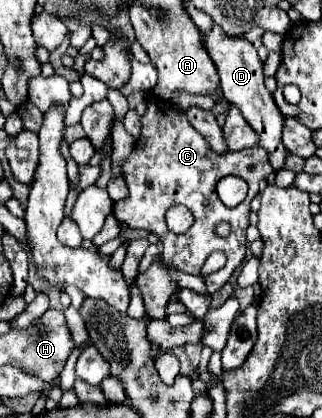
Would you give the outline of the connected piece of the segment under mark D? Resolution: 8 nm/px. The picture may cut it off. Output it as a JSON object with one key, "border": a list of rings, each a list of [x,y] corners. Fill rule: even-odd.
{"border":[[[212,23],[210,31],[202,35],[202,45],[208,51],[210,59],[216,65],[216,71],[220,75],[220,87],[224,99],[234,103],[244,119],[250,123],[250,127],[260,135],[260,147],[264,147],[270,153],[270,163],[278,171],[284,167],[286,159],[286,149],[282,145],[282,125],[284,117],[280,109],[276,107],[272,93],[264,87],[264,75],[262,75],[262,61],[254,49],[252,43],[248,43],[244,37],[230,37],[222,33],[222,27]]]}

